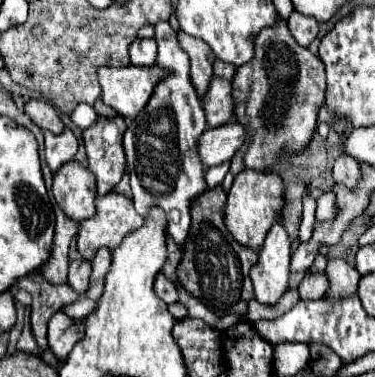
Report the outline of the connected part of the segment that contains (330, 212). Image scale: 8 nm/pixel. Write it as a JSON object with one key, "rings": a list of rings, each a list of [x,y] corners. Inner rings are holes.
{"rings":[[[333,190],[323,192],[323,196],[317,200],[315,208],[315,220],[317,222],[333,222],[337,218],[337,196]]]}

